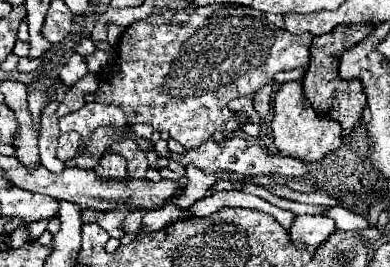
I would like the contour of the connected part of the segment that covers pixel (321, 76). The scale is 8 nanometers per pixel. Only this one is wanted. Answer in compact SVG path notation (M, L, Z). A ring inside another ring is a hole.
M338 25L334 31L314 37L310 45L310 63L308 71L302 79L304 85L304 95L312 103L316 113L322 113L334 121L340 123L342 127L342 137L350 135L350 131L356 127L356 123L362 117L362 111L366 107L366 95L358 79L352 81L342 81L338 75L338 65L342 59L342 53L348 51L350 47L356 47L360 41L364 41L370 33L374 31L372 25Z

